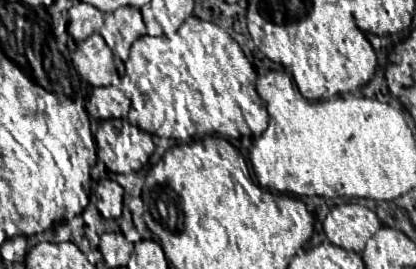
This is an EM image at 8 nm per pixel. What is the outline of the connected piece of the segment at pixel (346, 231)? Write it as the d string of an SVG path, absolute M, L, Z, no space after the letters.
M357 203L333 207L322 222L322 230L333 245L355 253L363 253L367 239L375 235L379 227L381 221L377 215Z

